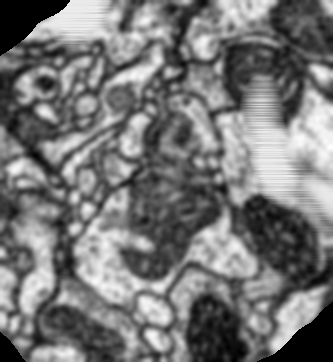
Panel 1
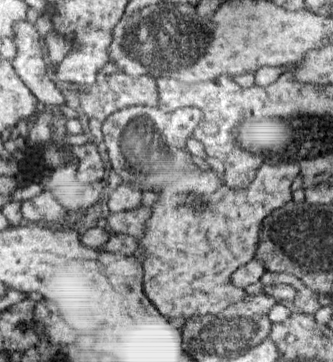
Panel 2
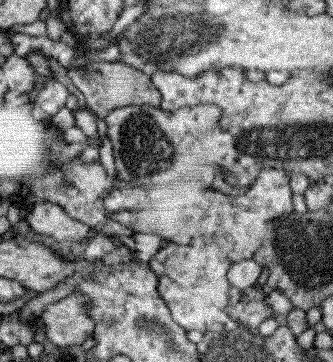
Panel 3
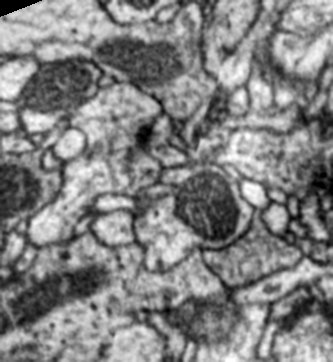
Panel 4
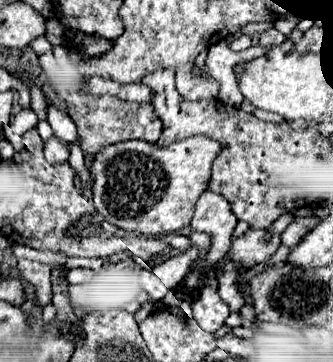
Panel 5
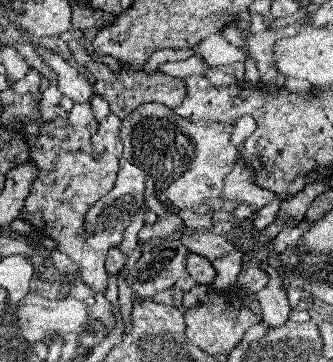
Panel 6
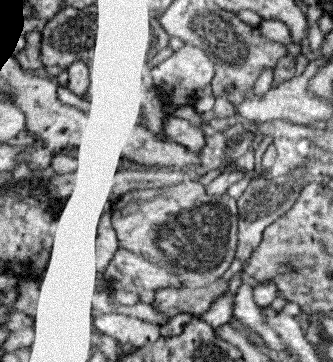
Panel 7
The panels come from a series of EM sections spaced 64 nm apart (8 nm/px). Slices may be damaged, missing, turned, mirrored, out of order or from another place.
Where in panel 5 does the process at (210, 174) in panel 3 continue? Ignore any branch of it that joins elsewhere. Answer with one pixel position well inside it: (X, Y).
(202, 240)

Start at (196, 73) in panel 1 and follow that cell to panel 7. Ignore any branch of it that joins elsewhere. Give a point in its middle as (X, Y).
(172, 301)

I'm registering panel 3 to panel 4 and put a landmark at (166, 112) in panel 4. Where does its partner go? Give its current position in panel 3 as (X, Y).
(156, 281)

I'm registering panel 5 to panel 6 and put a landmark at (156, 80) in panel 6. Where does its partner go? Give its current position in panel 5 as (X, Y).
(138, 111)

